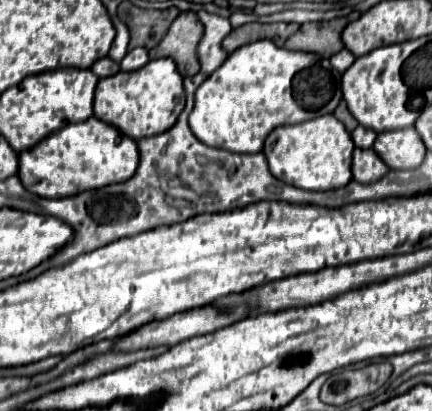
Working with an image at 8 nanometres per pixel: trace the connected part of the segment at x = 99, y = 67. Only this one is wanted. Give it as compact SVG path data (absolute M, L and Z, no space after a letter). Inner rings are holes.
M105 56L105 58L97 60L91 70L93 70L93 74L97 74L99 78L107 78L107 76L113 76L113 74L119 72L119 62L115 62L115 60L111 60L111 58Z

